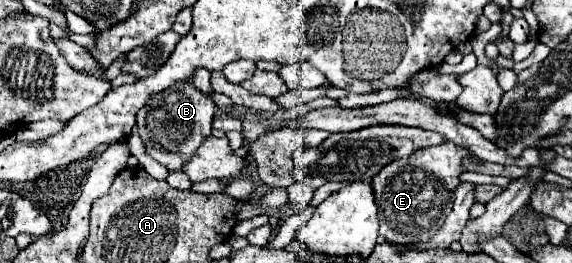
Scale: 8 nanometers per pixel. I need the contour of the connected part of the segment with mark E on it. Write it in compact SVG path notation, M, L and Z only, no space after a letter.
M442 142L438 146L420 148L408 158L400 158L384 166L372 178L372 190L378 204L380 236L394 244L426 242L440 230L440 224L452 210L454 190L460 186L460 174L464 172L462 160L472 152L454 142Z

